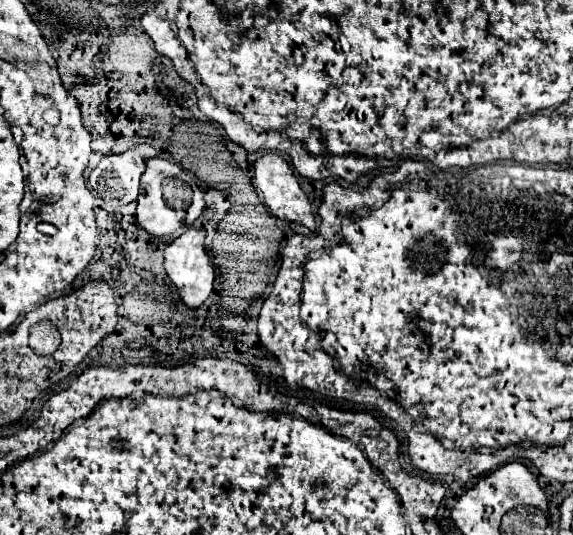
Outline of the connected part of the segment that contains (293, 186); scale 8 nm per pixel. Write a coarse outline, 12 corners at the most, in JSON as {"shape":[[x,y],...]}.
{"shape":[[277,152],[255,160],[255,186],[273,216],[315,230],[309,198]]}

